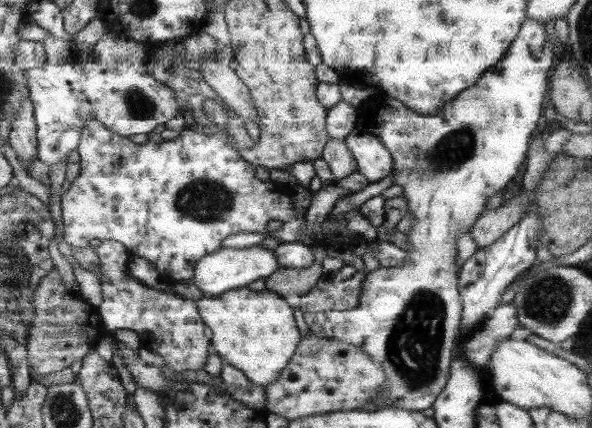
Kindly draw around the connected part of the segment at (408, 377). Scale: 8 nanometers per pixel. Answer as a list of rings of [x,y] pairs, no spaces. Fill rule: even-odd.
[[[527,17],[506,55],[484,71],[475,86],[468,87],[446,103],[439,114],[421,115],[402,101],[377,94],[375,110],[361,115],[358,121],[365,133],[378,137],[391,152],[394,185],[405,190],[408,213],[415,218],[408,235],[411,243],[408,262],[399,268],[379,267],[369,272],[363,282],[359,307],[348,311],[305,313],[304,321],[309,331],[319,337],[344,341],[369,353],[386,373],[387,383],[384,383],[382,396],[393,407],[425,411],[434,405],[448,384],[464,309],[457,238],[479,222],[485,212],[485,203],[513,179],[525,159],[531,133],[537,127],[541,113],[541,101],[548,95],[549,72],[553,65],[551,45],[543,33],[543,26]]]

